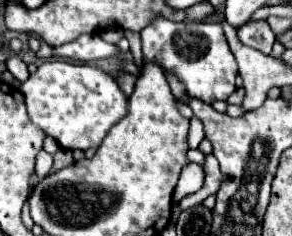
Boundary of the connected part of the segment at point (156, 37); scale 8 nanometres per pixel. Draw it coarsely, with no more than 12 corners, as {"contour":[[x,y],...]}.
{"contour":[[155,19],[143,61],[185,85],[187,97],[225,101],[235,57],[213,21]]}

